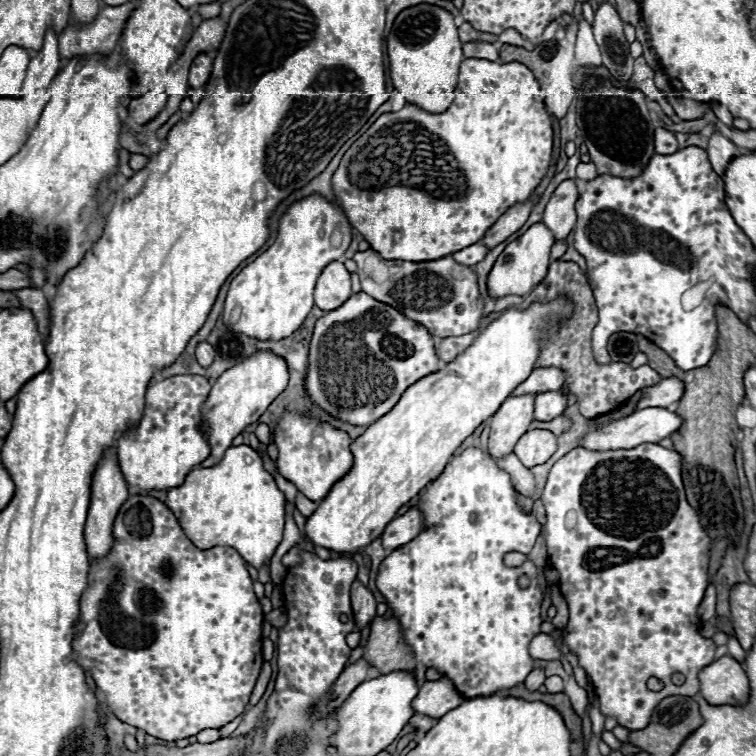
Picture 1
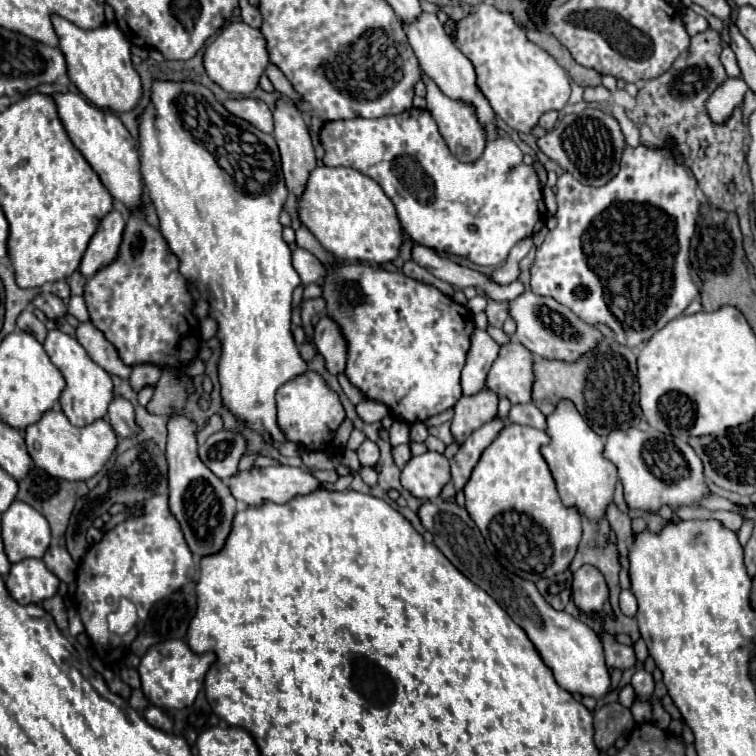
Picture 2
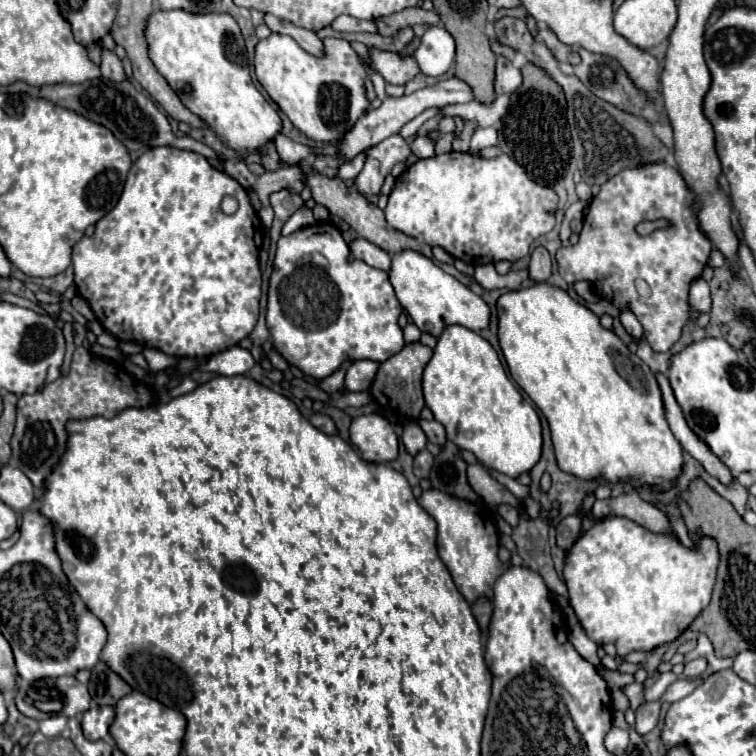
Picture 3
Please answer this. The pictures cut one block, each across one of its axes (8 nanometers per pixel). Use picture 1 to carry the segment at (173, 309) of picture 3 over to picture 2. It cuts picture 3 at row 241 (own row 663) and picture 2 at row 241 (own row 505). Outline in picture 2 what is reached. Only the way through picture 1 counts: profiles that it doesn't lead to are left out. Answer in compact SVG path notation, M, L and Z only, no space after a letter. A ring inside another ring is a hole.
M142 214L130 216L118 260L96 272L84 288L92 322L116 346L128 366L152 362L184 368L200 344L198 320L192 314L192 296L178 272L178 258L168 250L162 234L148 226Z

